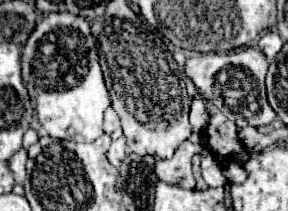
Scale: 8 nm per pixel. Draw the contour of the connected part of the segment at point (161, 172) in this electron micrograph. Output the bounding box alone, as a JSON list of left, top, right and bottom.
[155,141,201,189]

